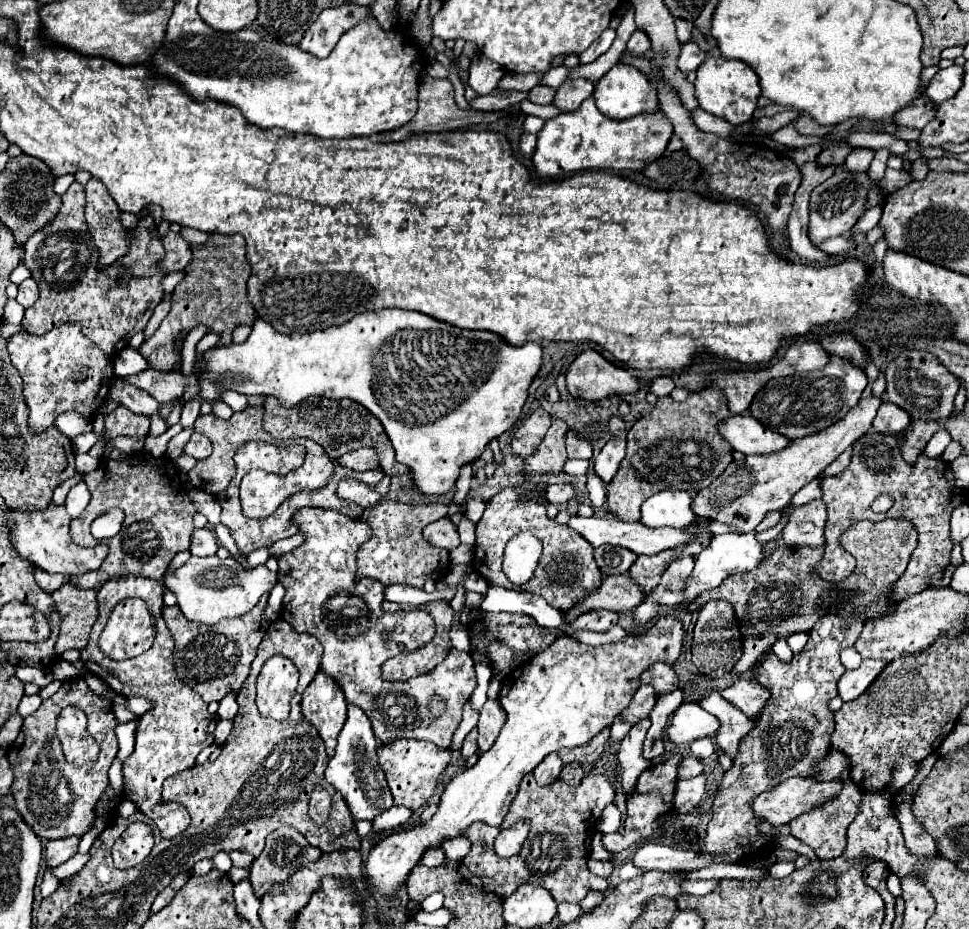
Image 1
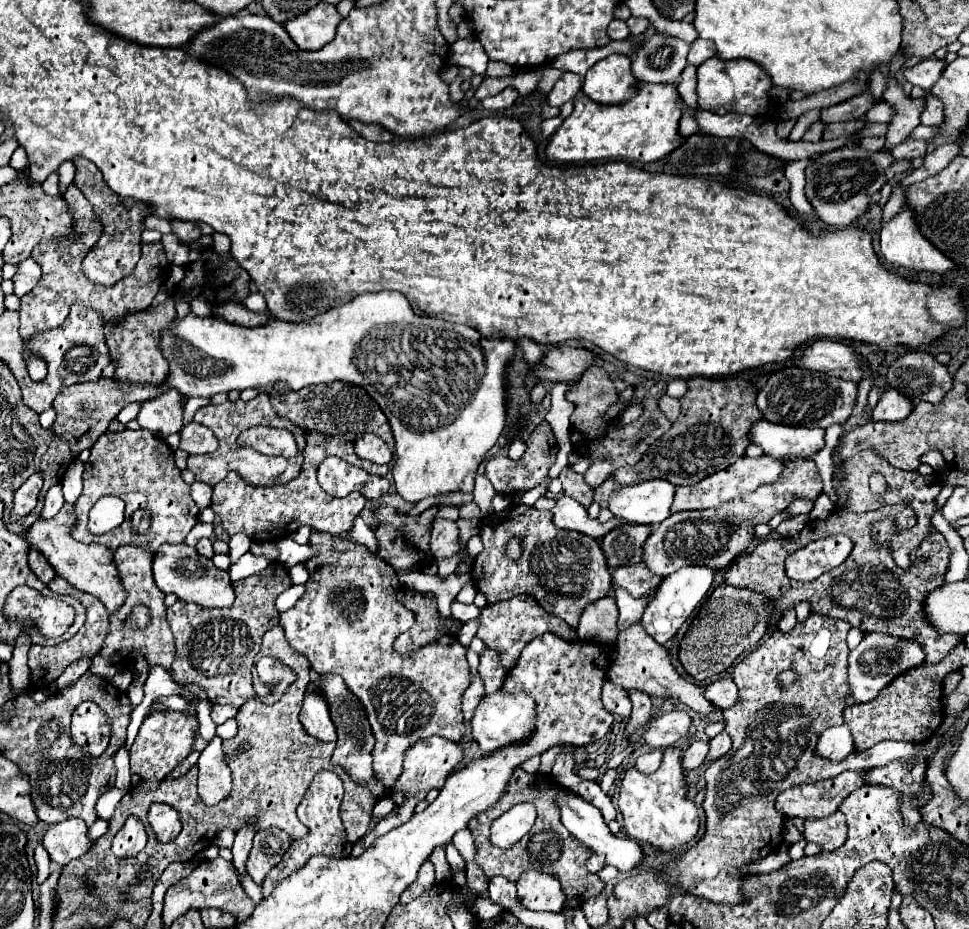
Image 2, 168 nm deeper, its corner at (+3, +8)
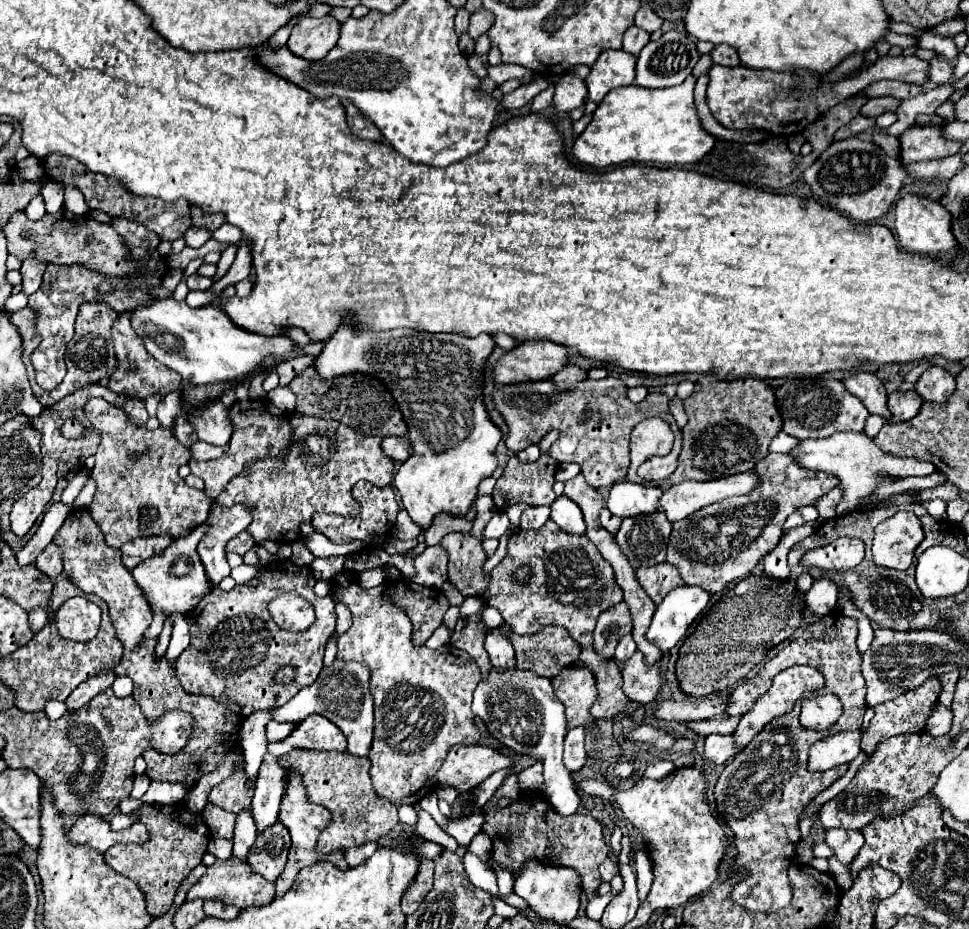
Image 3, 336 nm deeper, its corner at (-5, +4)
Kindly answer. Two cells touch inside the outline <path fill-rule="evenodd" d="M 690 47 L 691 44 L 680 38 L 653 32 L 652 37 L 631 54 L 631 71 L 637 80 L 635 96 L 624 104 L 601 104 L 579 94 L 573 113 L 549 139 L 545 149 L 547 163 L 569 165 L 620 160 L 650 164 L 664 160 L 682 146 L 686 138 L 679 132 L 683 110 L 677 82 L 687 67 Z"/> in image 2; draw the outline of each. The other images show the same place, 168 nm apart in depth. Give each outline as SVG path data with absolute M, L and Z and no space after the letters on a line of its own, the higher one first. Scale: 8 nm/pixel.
M653 32L652 37L644 41L633 54L631 54L631 71L634 78L649 83L679 82L680 76L687 67L687 55L691 44L680 38L671 37L664 33Z
M635 82L635 96L624 104L601 104L579 94L575 98L574 111L564 120L558 131L549 139L546 147L550 165L587 164L607 160L629 163L651 163L664 160L668 154L686 142L679 132L683 117L681 96L677 82Z

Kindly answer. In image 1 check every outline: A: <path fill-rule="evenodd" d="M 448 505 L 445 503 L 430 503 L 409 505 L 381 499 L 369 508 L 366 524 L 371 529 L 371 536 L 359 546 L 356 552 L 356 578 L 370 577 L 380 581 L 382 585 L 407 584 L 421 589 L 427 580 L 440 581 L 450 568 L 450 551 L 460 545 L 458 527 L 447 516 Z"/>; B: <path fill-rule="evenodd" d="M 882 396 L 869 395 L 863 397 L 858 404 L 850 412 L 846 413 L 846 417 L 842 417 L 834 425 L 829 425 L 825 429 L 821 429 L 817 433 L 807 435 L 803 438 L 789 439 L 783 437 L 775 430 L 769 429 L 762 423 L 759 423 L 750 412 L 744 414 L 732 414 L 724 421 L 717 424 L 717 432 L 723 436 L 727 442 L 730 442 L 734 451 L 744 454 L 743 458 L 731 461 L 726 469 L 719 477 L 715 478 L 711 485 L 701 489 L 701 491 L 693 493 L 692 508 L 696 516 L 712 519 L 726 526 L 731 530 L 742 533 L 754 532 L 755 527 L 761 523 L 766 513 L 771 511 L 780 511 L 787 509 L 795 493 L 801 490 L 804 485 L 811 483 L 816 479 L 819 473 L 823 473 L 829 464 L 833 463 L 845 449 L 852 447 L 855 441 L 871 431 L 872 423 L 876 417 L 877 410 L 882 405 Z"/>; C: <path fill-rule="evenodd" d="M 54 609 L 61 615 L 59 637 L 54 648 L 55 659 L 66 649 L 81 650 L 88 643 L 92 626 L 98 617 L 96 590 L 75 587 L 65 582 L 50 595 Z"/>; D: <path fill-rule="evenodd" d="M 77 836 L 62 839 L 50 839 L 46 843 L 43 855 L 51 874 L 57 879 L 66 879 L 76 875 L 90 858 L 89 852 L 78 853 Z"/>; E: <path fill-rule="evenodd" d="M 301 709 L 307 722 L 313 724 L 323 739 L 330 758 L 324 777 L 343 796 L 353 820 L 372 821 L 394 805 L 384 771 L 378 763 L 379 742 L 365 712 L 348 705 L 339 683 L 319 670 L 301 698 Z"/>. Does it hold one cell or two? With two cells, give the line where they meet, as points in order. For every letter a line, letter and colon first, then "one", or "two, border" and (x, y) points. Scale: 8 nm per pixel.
A: two, border (446, 516), (427, 524), (421, 535), (434, 546), (449, 551)
B: two, border (790, 439), (789, 443), (778, 451), (744, 455)
C: one
D: two, border (77, 853), (63, 862), (50, 868)
E: two, border (348, 705), (342, 729), (337, 735), (334, 754), (330, 758)

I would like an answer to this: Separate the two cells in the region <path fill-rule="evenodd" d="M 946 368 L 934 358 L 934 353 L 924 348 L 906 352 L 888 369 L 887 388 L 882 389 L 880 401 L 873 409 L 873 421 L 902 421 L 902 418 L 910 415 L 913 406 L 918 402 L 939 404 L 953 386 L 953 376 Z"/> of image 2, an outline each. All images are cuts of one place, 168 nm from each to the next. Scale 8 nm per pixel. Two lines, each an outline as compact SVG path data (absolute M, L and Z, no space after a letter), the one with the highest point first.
M924 348L908 351L888 369L887 388L896 389L914 405L918 404L918 402L939 404L953 386L953 376L948 373L946 368L945 365L940 364L934 358L934 353L931 351L926 351Z
M882 389L879 400L872 412L873 421L876 422L902 421L913 411L914 404L896 389Z

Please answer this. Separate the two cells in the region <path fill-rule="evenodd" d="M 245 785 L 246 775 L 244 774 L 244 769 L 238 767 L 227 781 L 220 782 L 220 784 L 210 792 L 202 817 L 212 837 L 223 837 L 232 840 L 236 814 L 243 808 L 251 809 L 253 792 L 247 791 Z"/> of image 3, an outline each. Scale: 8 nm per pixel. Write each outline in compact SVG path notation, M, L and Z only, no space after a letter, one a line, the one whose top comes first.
M238 767L227 781L220 782L210 792L208 801L235 814L238 814L243 808L251 809L253 792L247 791L245 785L244 769Z
M208 801L205 806L202 817L211 836L232 840L236 814L217 807L217 805L211 803L211 801Z

